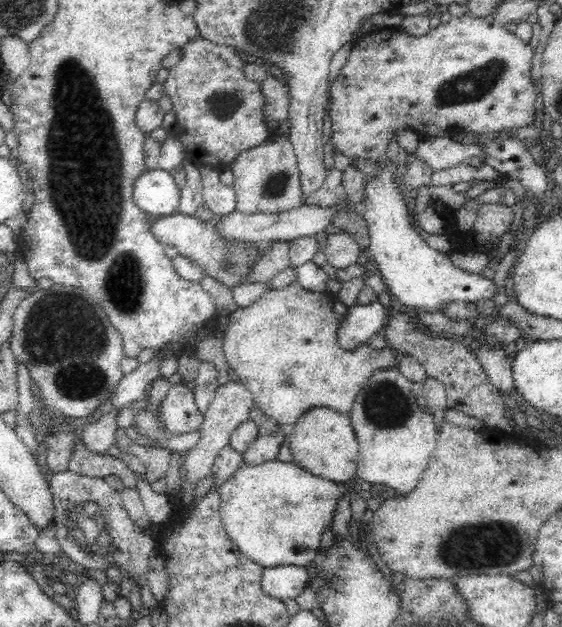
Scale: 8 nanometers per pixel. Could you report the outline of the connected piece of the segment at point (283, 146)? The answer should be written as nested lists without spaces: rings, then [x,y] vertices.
[[[287,134],[272,135],[264,143],[241,151],[227,166],[234,176],[232,186],[236,197],[235,211],[242,214],[280,215],[296,211],[304,205],[304,191],[301,187],[301,173],[297,164],[295,149]]]

